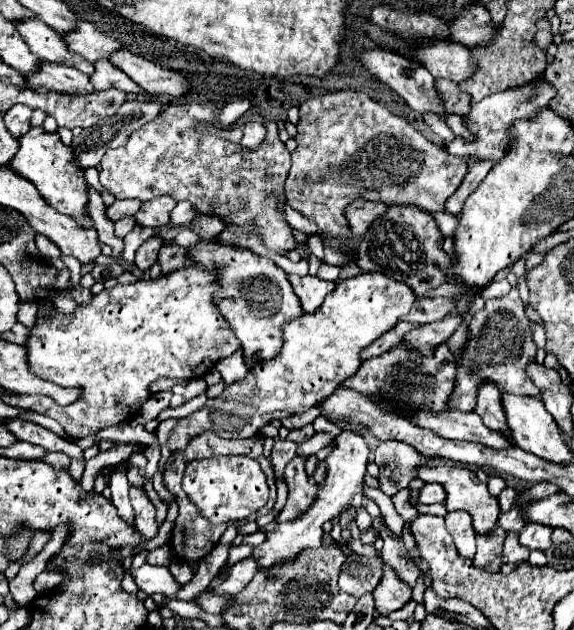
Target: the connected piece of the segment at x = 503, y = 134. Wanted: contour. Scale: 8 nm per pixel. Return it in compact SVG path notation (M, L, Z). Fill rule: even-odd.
M545 77L541 79L533 79L525 85L519 85L519 87L509 87L507 91L501 91L501 93L495 93L495 95L489 95L485 97L483 101L475 103L471 107L471 113L467 117L471 117L471 127L465 125L473 135L475 135L475 141L463 141L461 137L455 137L455 141L451 141L445 151L451 153L451 155L457 155L457 157L463 157L463 155L479 155L481 159L489 159L493 163L497 163L501 157L507 155L509 147L511 147L511 137L507 135L507 131L511 129L511 125L517 121L517 119L533 119L543 107L547 107L547 103L555 97L555 87L551 83L547 83Z

